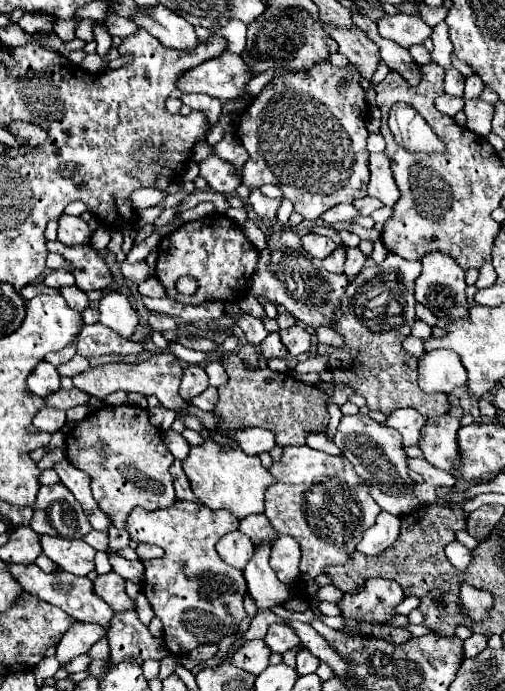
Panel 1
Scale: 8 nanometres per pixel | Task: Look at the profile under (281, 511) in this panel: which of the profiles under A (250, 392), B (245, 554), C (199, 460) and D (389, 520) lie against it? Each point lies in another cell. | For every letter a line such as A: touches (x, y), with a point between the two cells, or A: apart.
A: touches (285, 447)
B: apart
C: touches (267, 488)
D: touches (368, 528)

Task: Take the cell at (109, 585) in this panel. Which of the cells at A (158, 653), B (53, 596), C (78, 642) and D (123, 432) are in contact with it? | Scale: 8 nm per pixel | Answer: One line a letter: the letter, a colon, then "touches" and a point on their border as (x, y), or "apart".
A: touches (124, 611)
B: touches (101, 598)
C: apart
D: apart

